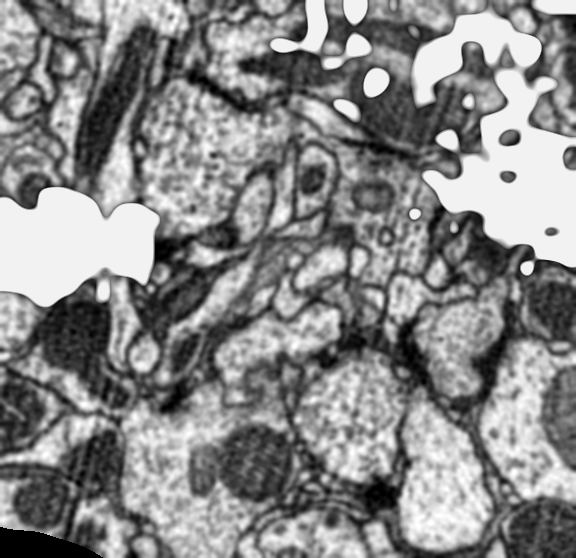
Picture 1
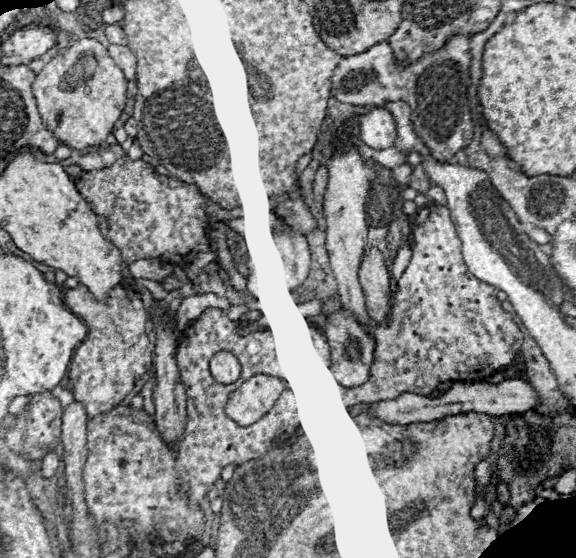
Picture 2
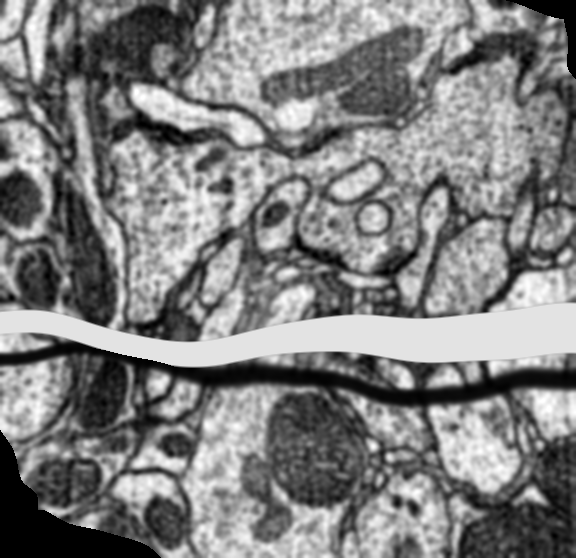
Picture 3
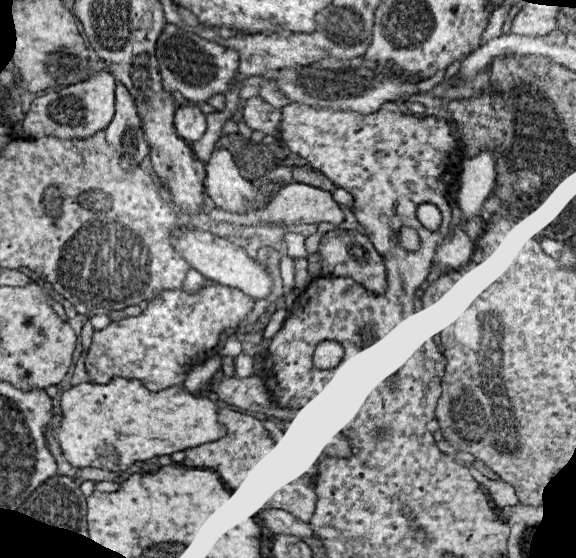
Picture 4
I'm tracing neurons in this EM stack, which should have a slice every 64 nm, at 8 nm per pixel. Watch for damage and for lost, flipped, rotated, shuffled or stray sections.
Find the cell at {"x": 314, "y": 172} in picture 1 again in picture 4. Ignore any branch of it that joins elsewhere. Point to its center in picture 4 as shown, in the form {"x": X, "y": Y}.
{"x": 339, "y": 252}

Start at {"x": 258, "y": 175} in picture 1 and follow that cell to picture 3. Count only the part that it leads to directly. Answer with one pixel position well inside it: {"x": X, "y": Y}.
{"x": 222, "y": 269}

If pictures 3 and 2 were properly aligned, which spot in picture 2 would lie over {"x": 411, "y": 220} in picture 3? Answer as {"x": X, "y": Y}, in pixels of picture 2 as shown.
{"x": 188, "y": 374}

